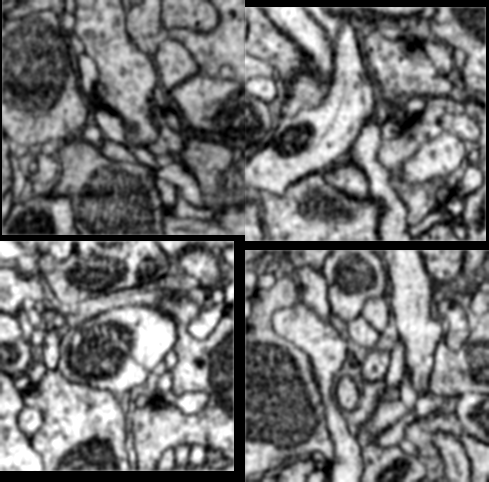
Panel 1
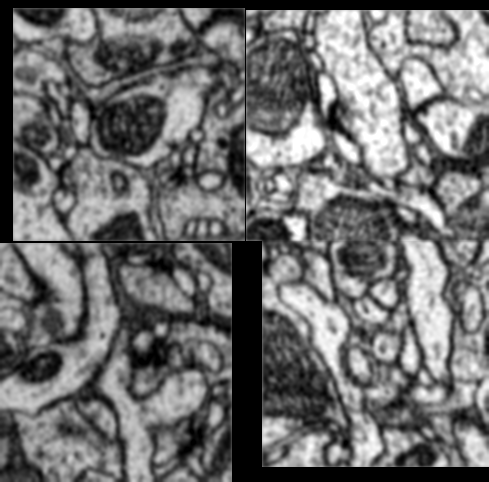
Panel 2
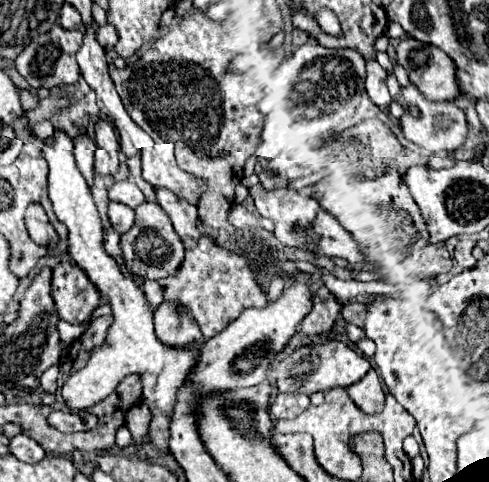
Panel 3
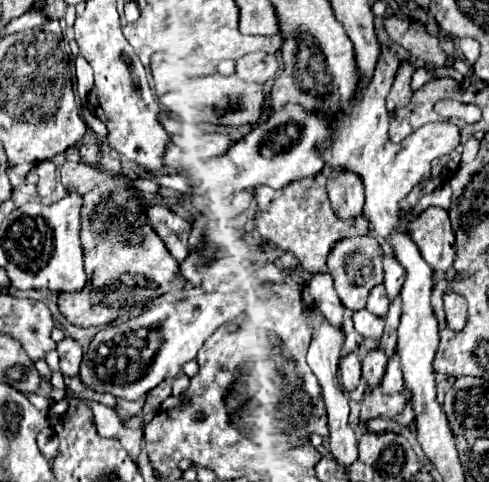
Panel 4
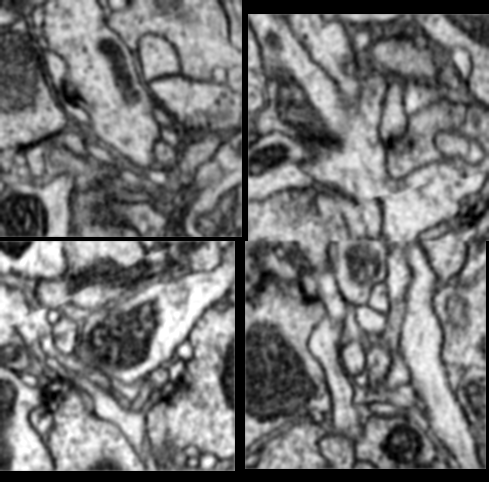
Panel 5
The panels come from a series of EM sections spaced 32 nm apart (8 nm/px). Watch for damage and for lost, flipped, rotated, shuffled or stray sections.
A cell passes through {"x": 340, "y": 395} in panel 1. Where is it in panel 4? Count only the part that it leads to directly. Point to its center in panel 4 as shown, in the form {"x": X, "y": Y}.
{"x": 351, "y": 374}

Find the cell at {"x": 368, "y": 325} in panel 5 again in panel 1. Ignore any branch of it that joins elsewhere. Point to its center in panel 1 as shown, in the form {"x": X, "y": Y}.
{"x": 360, "y": 330}

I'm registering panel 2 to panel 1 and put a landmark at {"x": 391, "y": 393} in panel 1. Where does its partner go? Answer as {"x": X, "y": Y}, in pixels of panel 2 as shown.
{"x": 408, "y": 375}

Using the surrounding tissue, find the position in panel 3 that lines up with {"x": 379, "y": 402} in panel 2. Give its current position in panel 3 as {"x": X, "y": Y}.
{"x": 85, "y": 103}

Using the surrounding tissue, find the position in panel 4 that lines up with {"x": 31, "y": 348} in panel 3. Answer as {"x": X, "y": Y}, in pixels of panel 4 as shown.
{"x": 480, "y": 190}

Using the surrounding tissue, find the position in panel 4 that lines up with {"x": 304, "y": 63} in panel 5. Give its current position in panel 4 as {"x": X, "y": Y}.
{"x": 325, "y": 18}

